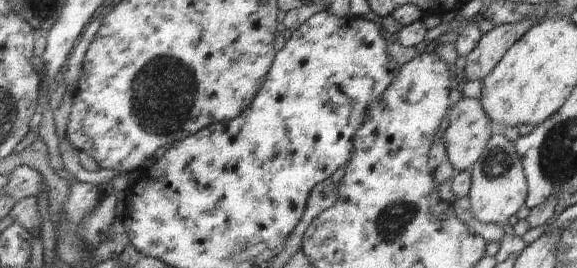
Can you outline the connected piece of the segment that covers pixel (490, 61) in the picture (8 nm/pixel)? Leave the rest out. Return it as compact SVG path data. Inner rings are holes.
M524 19L518 23L497 25L482 34L476 42L476 47L465 55L463 71L466 81L482 80L486 77L506 49L532 25Z

